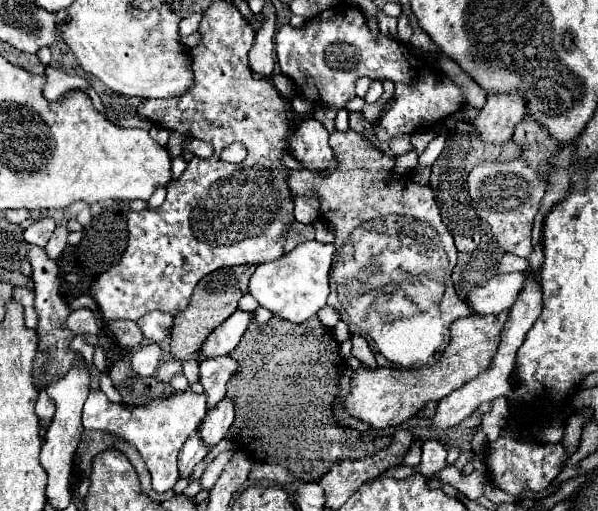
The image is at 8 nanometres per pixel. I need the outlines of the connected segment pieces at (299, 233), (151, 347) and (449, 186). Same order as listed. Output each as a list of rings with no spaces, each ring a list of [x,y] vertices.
[[[293,223],[289,235],[287,235],[287,243],[285,243],[285,249],[291,251],[295,249],[299,243],[303,241],[311,241],[315,239],[315,227],[313,225],[301,225],[301,223]]]
[[[147,343],[147,345],[141,345],[133,353],[131,365],[133,365],[133,369],[135,369],[137,375],[151,377],[151,375],[157,373],[157,367],[159,367],[161,357],[163,357],[163,349],[157,343]]]
[[[457,121],[455,131],[447,137],[443,153],[431,165],[429,185],[435,191],[435,203],[439,205],[443,223],[453,233],[455,247],[459,251],[473,253],[479,247],[479,235],[481,235],[481,225],[479,225],[479,219],[475,217],[475,211],[471,207],[471,199],[469,199],[469,193],[467,193],[469,171],[483,161],[511,161],[511,159],[519,157],[521,153],[523,153],[523,149],[513,139],[503,143],[503,147],[495,147],[491,143],[483,143],[483,139],[479,139],[479,135],[475,135],[475,129],[471,127],[469,121]]]

